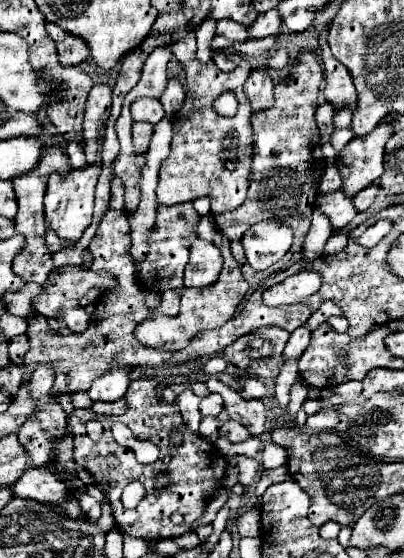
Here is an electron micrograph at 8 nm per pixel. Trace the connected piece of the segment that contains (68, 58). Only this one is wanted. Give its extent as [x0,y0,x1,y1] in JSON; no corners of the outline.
[45,23,89,65]

